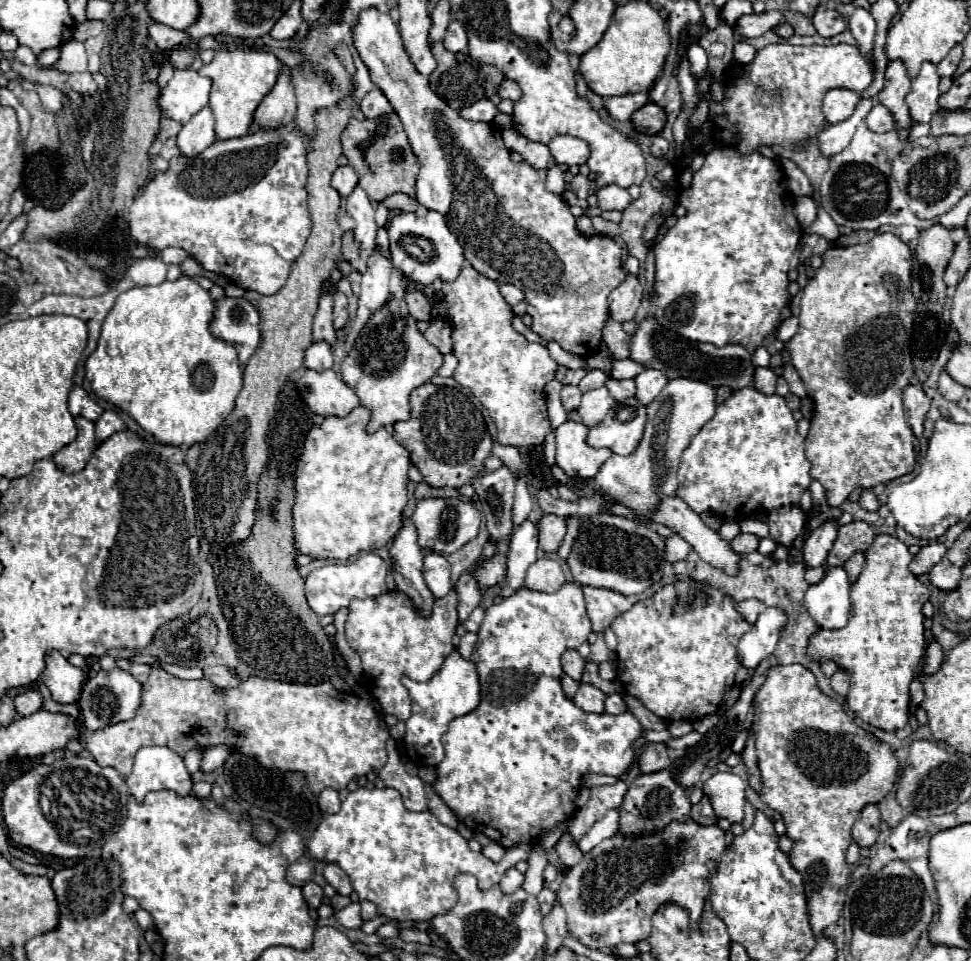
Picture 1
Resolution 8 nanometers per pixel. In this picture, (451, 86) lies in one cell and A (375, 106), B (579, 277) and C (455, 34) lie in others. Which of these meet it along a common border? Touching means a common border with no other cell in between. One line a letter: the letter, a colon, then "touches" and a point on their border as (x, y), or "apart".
A: apart
B: touches (439, 96)
C: touches (451, 50)

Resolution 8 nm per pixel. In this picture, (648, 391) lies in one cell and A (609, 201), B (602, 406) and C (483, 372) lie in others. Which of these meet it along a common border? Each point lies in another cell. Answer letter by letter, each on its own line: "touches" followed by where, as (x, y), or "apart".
A: apart
B: apart
C: apart

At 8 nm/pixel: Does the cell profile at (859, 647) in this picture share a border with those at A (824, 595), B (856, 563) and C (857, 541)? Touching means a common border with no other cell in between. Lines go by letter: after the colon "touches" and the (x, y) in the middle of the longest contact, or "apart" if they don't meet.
A: touches (848, 616)
B: touches (861, 569)
C: touches (872, 542)

